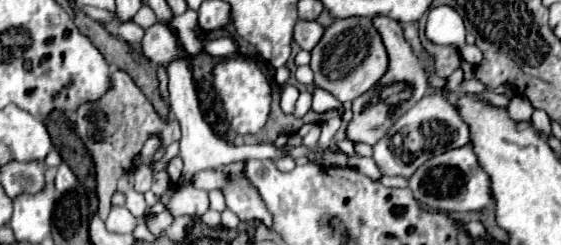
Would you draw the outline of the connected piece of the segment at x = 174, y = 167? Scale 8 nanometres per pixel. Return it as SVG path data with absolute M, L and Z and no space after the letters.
M173 157L167 167L165 167L165 173L169 175L169 181L171 181L171 187L177 187L179 181L181 181L181 173L183 173L183 161L177 157Z

